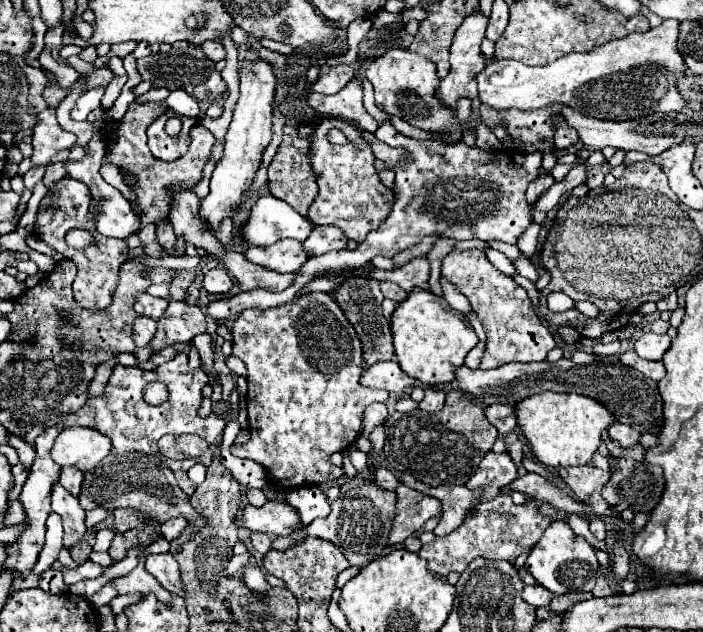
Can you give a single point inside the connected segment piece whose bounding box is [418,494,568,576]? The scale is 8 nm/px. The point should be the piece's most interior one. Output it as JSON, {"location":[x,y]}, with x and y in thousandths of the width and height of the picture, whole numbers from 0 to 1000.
{"location":[710,839]}

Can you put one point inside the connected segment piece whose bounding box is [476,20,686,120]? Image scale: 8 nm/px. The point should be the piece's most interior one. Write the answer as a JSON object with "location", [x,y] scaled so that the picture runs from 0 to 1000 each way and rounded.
{"location":[893,123]}

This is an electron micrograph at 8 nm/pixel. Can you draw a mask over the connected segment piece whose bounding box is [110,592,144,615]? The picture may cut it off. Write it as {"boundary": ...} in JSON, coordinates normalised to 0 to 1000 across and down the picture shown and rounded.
{"boundary":[[[183,938],[169,941],[156,953],[156,959],[164,973],[174,968],[181,959],[195,954],[205,945],[202,938]]]}

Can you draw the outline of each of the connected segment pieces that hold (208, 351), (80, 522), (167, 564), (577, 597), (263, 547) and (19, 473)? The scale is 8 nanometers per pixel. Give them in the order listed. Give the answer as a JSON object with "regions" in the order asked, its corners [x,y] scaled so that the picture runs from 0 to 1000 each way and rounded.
{"regions":[[[[290,525],[290,528],[279,532],[279,535],[273,538],[273,544],[279,544],[290,582],[293,582],[296,589],[307,590],[304,579],[302,579],[302,532],[299,532],[296,525]]],[[[85,763],[74,775],[74,810],[80,810],[91,826],[91,867],[102,870],[122,845],[122,810],[114,804],[111,788],[91,775]]],[[[213,877],[208,883],[208,902],[245,940],[262,946],[262,927],[256,918],[256,896],[242,877]]],[[[805,940],[805,943],[788,943],[785,949],[785,962],[791,968],[808,968],[817,956],[828,953],[828,949],[839,949],[842,943],[828,943],[828,940]]],[[[358,843],[358,864],[361,864],[373,880],[384,870],[384,861],[387,861],[387,851],[384,851],[381,845]]],[[[23,734],[20,741],[17,741],[17,750],[20,750],[20,772],[17,772],[17,778],[14,778],[14,791],[23,791],[23,785],[26,785],[26,778],[31,775],[31,766],[37,763],[37,756],[40,756],[40,747],[37,747],[37,737],[31,737],[31,734]]]]}

